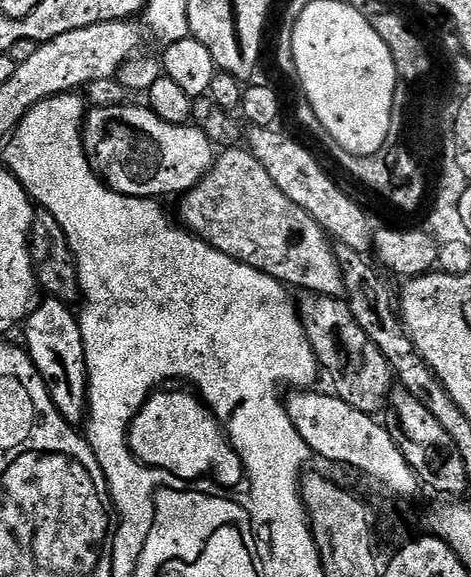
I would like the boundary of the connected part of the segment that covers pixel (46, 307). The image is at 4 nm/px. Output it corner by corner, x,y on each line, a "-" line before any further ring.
49,296
43,299
42,303
39,301
26,315
25,323
21,327
22,334
26,337
24,349
30,355
32,364
36,364
36,372
40,372
48,388
48,396
52,396
52,404
56,404
56,412
60,412
60,416
64,416
70,426
78,428
87,417
90,397
82,323
79,315
70,311
71,307
67,303

